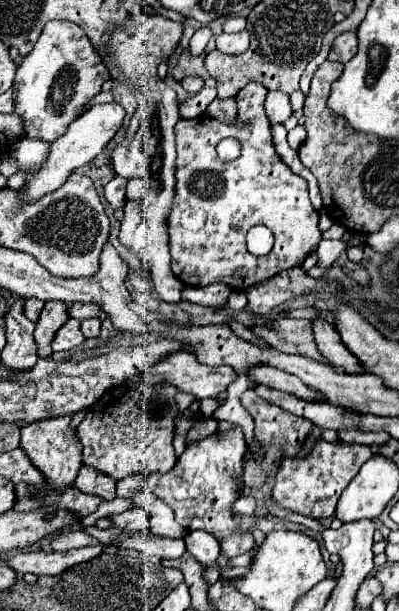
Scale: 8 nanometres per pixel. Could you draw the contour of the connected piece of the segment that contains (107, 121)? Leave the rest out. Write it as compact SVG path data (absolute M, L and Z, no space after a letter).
M109 102L109 104L91 106L75 122L71 122L69 128L67 128L67 132L51 144L51 152L49 152L49 158L43 164L43 168L27 178L27 182L25 182L25 186L27 186L27 200L37 200L43 194L53 192L55 188L59 188L69 178L67 174L71 174L75 168L91 162L97 154L101 154L103 148L109 144L109 140L123 126L125 114L127 112L125 112L123 106L117 106L117 102Z

